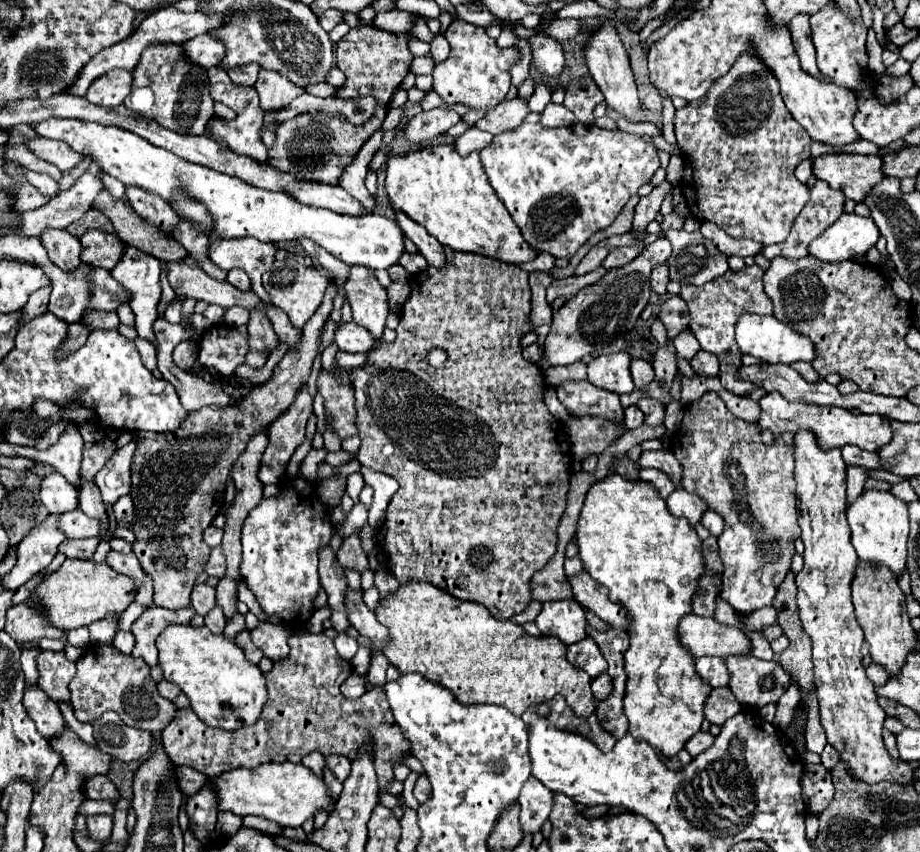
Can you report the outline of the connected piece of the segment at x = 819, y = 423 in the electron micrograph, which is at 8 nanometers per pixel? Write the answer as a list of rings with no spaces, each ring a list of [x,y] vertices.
[[[767,393],[759,401],[761,415],[757,425],[761,429],[771,431],[775,437],[783,433],[799,433],[799,431],[811,431],[817,439],[817,445],[823,451],[843,447],[843,445],[857,445],[865,451],[877,451],[885,443],[891,441],[891,427],[889,419],[881,415],[853,415],[851,411],[843,407],[819,407],[819,405],[807,405],[807,403],[791,403],[783,399],[779,393]]]

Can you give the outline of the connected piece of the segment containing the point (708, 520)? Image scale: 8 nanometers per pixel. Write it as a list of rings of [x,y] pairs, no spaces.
[[[707,509],[707,513],[703,513],[701,523],[703,523],[703,527],[707,527],[707,529],[711,531],[711,535],[715,535],[715,537],[723,531],[723,525],[725,525],[723,517],[719,517],[719,513],[715,513],[713,509]]]

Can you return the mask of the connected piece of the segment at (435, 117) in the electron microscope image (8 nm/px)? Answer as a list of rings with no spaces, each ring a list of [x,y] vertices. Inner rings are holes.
[[[445,107],[421,111],[413,119],[409,119],[409,123],[405,125],[403,139],[413,145],[425,143],[427,139],[435,139],[437,135],[445,133],[449,127],[457,125],[459,121],[461,121],[461,115],[451,109],[445,109]]]

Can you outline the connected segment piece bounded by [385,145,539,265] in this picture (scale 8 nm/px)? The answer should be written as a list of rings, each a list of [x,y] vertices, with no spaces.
[[[431,145],[415,153],[409,153],[407,157],[393,157],[387,163],[385,189],[393,201],[393,209],[403,211],[407,217],[423,225],[427,233],[431,233],[439,243],[449,245],[455,251],[479,253],[479,255],[493,257],[503,263],[515,263],[515,265],[533,261],[539,255],[535,253],[535,249],[531,249],[531,245],[527,245],[527,241],[523,241],[519,227],[515,225],[515,221],[511,221],[511,215],[507,213],[499,197],[495,197],[495,191],[491,189],[491,183],[487,181],[487,175],[483,173],[483,163],[479,153],[459,157],[453,145]]]

